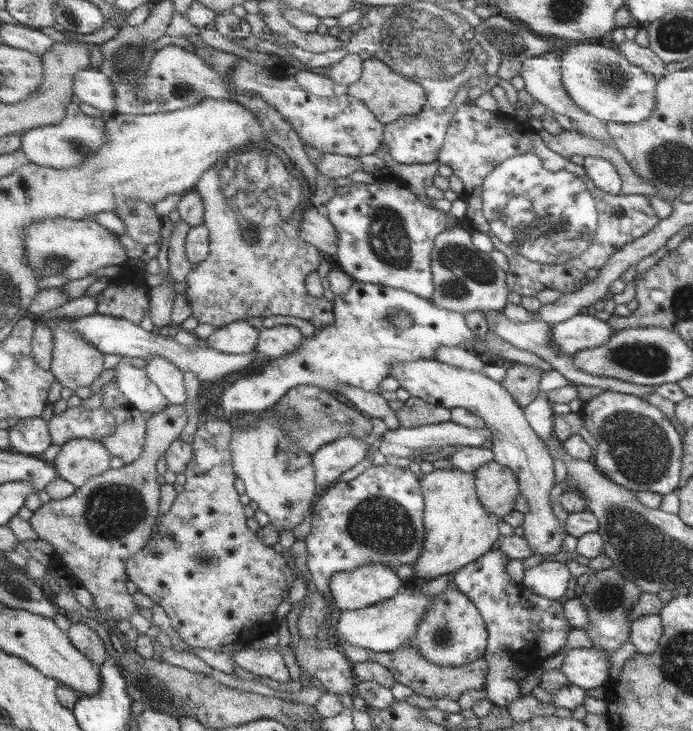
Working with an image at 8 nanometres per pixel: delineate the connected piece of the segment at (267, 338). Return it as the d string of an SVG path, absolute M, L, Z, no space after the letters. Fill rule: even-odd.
M293 325L263 327L259 332L258 346L255 350L270 360L298 350L304 340L302 333Z

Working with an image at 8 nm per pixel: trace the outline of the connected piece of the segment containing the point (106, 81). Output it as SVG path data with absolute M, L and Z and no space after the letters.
M91 66L74 76L74 95L102 113L116 114L116 95L111 80Z

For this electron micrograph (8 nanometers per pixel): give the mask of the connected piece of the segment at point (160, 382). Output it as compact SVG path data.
M156 355L145 358L146 376L157 384L165 397L172 405L184 405L186 402L186 391L184 388L183 372L166 358Z

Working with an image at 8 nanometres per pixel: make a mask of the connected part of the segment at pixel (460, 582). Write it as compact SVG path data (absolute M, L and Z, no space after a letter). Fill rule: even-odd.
M490 550L484 557L468 567L460 569L454 576L454 583L464 593L485 620L489 640L485 660L489 667L484 680L484 692L494 706L506 707L521 695L522 681L515 680L518 668L534 671L547 658L556 654L566 654L564 646L568 632L572 630L564 615L564 604L551 600L526 589L521 583L514 582L505 570L511 560L497 550Z

